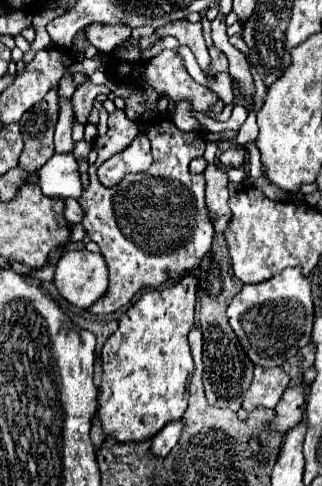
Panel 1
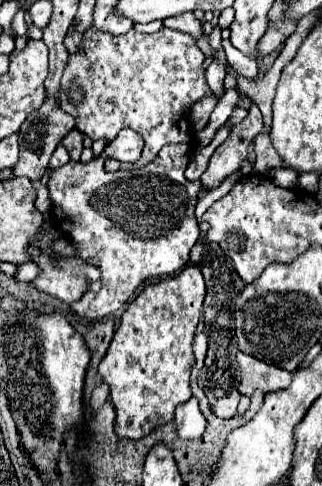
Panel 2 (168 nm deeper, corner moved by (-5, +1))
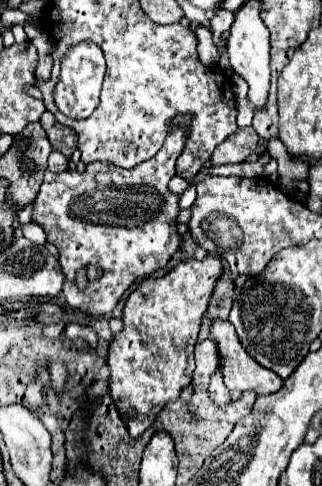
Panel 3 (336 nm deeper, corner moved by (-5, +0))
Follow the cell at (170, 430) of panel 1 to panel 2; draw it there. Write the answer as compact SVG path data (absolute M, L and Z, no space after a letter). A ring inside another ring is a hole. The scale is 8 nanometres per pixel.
M192 397L190 401L182 403L176 407L176 433L182 439L198 439L204 433L206 427L206 419L198 407L198 401Z

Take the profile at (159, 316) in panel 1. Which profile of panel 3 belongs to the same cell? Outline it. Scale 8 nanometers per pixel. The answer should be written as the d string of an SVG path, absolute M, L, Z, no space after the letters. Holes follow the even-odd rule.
M190 258L180 262L166 276L150 276L142 280L142 284L130 292L122 316L124 328L114 336L106 358L110 368L110 396L120 412L120 418L128 426L130 436L138 438L146 428L150 428L164 404L176 400L180 390L191 384L200 320L206 312L220 274L220 258Z

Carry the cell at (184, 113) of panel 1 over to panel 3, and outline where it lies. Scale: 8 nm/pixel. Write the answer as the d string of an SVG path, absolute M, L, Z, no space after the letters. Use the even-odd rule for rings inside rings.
M198 26L196 28L196 36L198 36L198 54L200 54L200 62L204 66L214 66L220 58L218 54L218 46L212 40L212 34L206 26Z

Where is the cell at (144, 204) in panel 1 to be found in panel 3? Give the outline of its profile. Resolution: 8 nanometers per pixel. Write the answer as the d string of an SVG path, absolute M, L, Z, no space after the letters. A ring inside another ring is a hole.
M176 116L158 154L134 170L122 170L104 162L88 164L84 174L76 170L60 174L46 170L42 188L34 200L32 222L44 228L46 240L60 252L58 262L66 274L62 294L70 308L108 316L138 278L146 278L158 268L164 268L170 256L180 248L182 240L176 230L180 196L168 190L168 180L176 174L174 166L186 144L186 132L186 118ZM130 214L134 214L134 218L130 218ZM88 266L98 266L102 276L90 282L86 292L80 292L76 274Z

